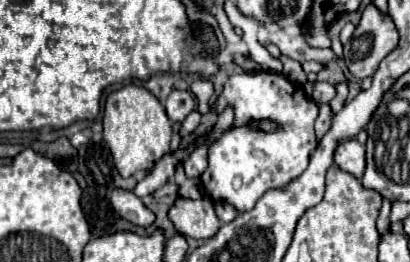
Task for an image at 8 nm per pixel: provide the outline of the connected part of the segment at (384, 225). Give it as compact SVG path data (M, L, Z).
M384 199L382 201L382 209L380 209L380 217L378 217L378 231L380 233L388 233L390 229L390 201Z

